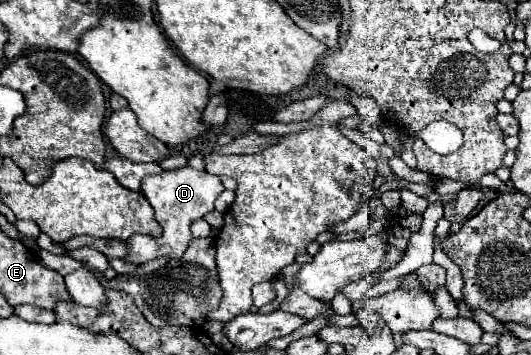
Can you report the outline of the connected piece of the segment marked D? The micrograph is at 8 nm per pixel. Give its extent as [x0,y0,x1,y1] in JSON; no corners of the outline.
[124,166,224,266]

